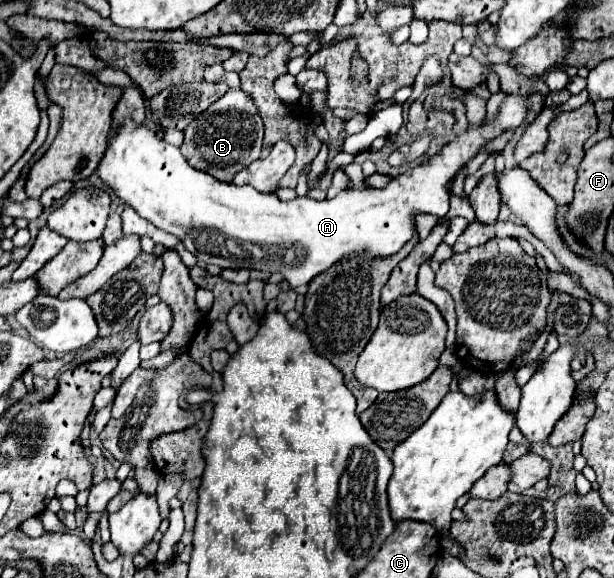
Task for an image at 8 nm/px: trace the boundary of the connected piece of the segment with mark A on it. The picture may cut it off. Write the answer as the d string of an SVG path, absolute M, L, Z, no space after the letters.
M510 95L492 123L486 121L478 129L470 127L464 135L446 145L436 157L426 161L422 167L408 169L406 173L398 175L388 187L372 191L342 191L334 199L324 201L316 201L310 197L280 201L276 195L260 193L252 185L218 181L210 173L202 173L190 167L188 161L182 157L180 149L168 145L166 141L160 141L146 125L138 125L134 121L124 121L120 131L108 139L108 149L98 165L98 175L104 185L110 187L124 203L132 205L140 217L152 221L158 229L176 235L186 245L186 249L198 257L198 261L214 263L222 269L260 269L266 273L280 273L292 287L298 287L308 285L312 277L316 277L336 261L350 259L354 253L364 253L368 257L388 257L398 253L414 233L416 213L429 213L436 217L448 215L446 183L454 179L456 171L464 163L468 163L488 139L494 139L506 129L518 127L524 121L524 115L524 97Z

